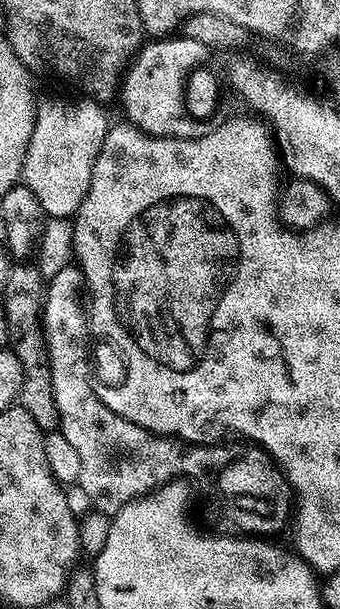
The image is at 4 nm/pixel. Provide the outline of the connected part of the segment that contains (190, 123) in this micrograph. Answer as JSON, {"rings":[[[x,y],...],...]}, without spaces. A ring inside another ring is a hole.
{"rings":[[[163,36],[146,43],[131,59],[121,79],[121,98],[126,121],[155,138],[199,138],[206,134],[206,121],[187,114],[187,78],[196,67],[207,62],[209,48],[184,36]]]}

